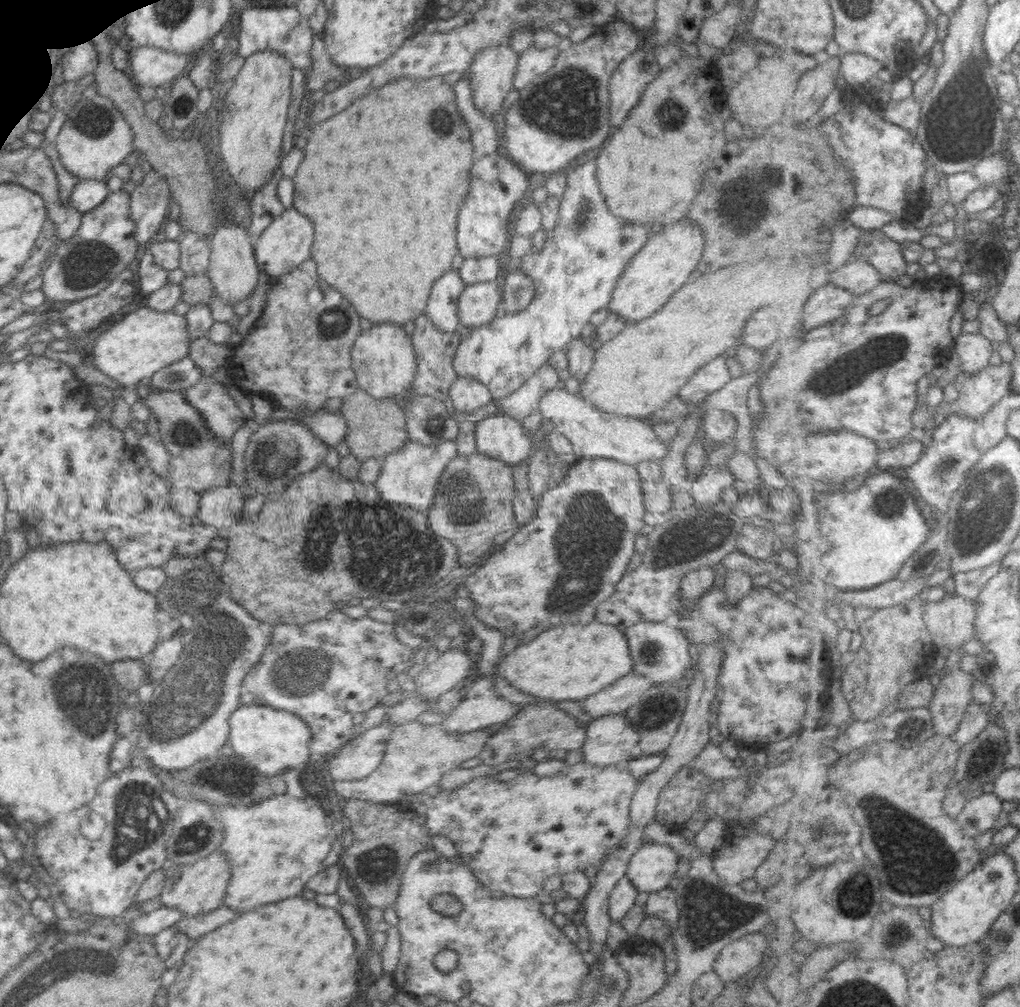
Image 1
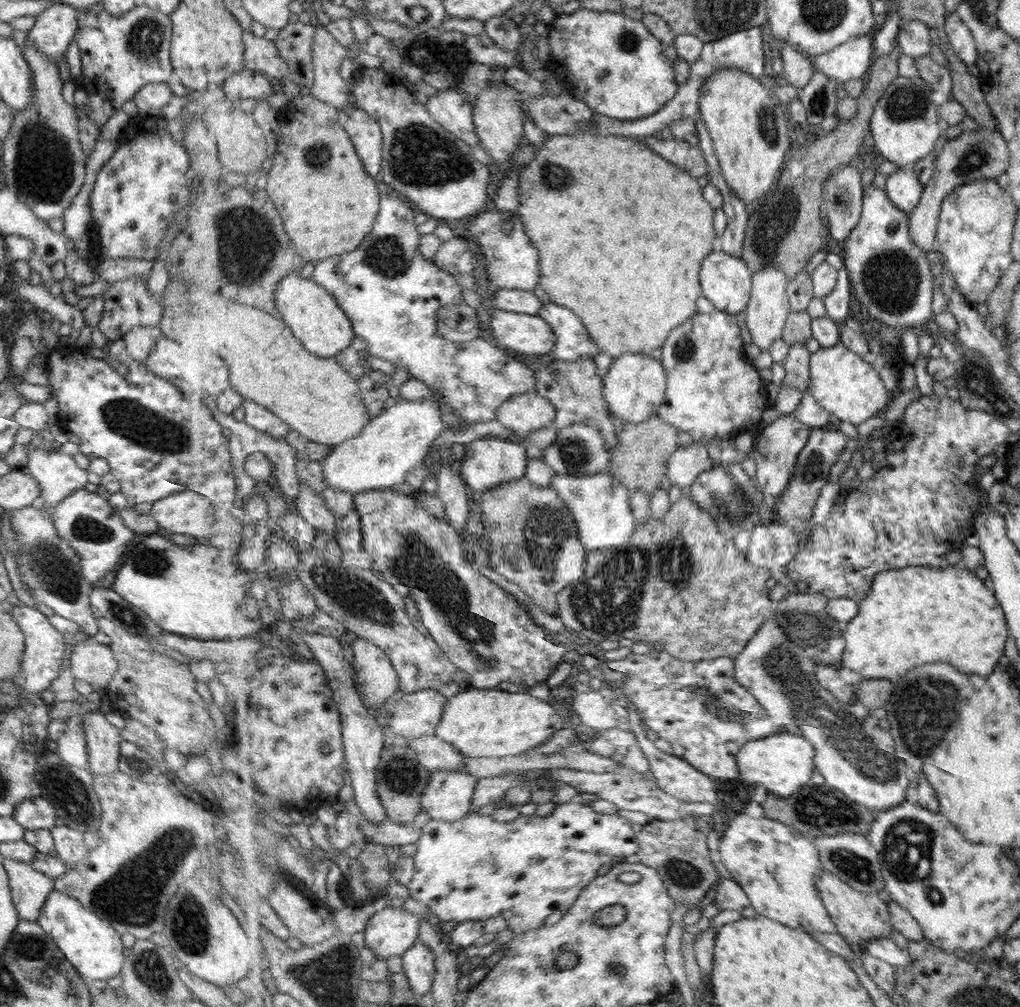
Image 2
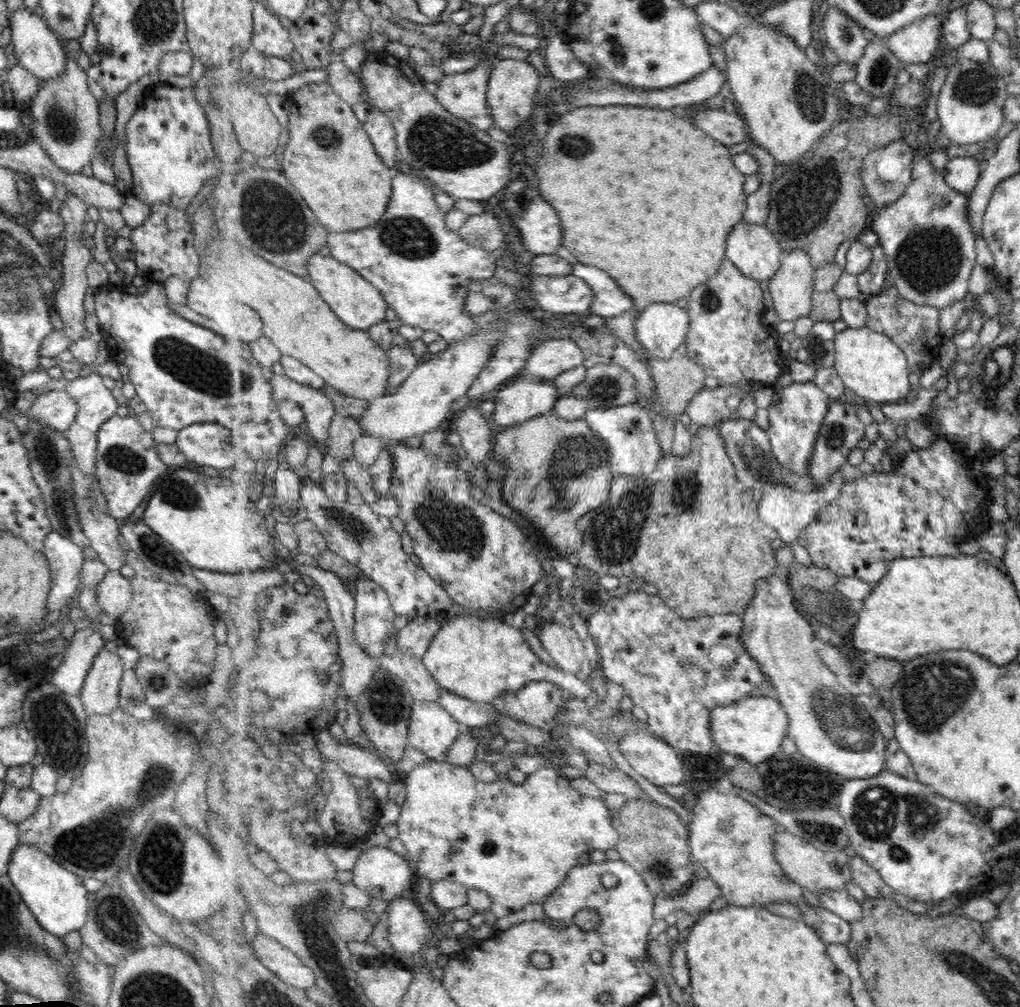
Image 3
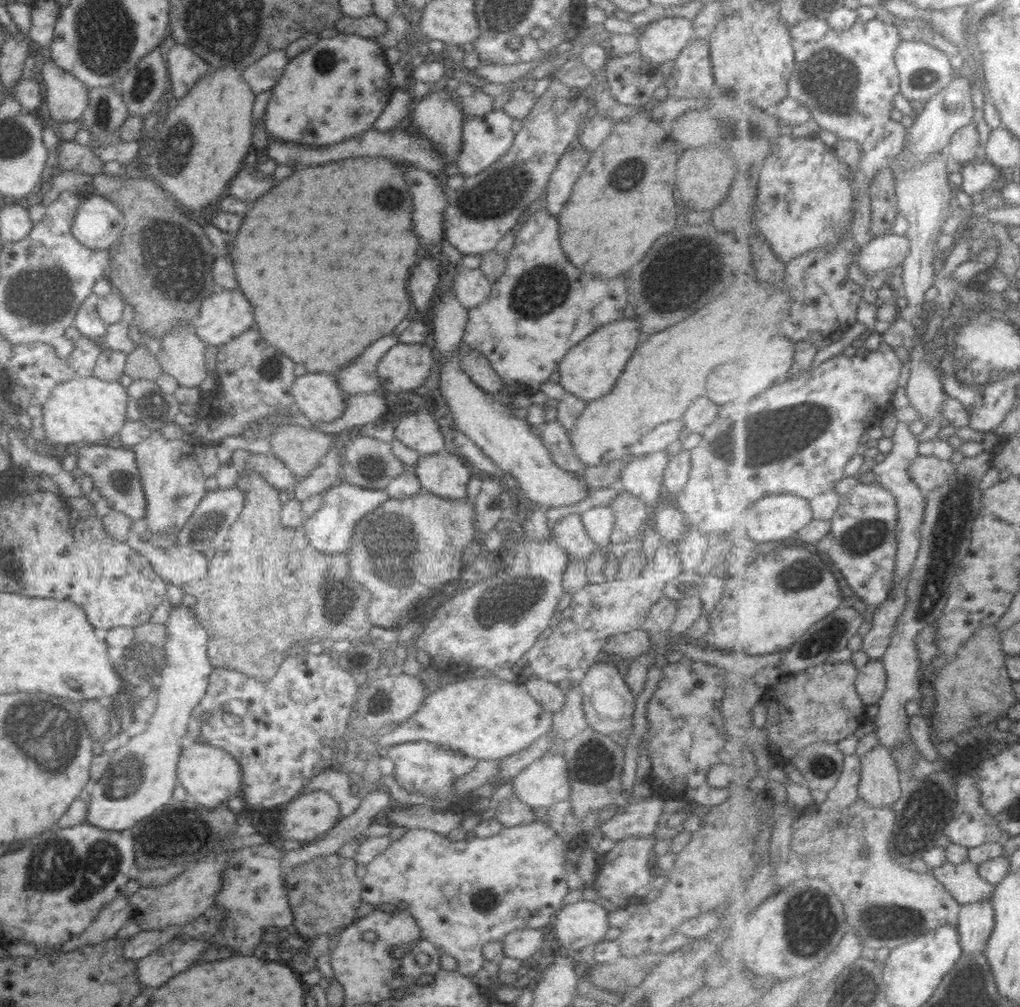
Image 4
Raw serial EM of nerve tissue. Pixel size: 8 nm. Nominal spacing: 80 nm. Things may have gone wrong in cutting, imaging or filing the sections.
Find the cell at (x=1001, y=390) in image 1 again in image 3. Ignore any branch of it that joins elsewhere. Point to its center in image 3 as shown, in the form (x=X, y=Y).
(x=95, y=403)

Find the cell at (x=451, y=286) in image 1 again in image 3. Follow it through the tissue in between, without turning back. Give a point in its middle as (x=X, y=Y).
(x=613, y=303)

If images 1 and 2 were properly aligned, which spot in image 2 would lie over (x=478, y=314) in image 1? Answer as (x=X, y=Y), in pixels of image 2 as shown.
(x=509, y=339)

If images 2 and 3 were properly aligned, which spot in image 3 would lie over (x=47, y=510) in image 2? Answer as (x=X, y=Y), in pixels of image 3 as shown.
(x=80, y=435)

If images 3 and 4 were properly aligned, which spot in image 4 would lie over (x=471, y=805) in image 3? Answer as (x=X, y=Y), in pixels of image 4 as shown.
(x=498, y=861)

